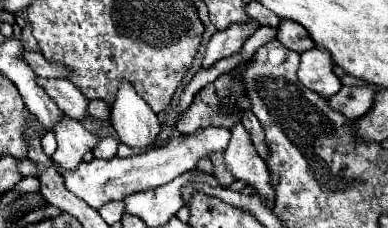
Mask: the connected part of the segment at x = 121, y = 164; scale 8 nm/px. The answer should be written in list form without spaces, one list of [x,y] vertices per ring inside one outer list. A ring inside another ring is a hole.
[[[204,128],[194,136],[172,136],[164,146],[156,146],[138,156],[128,156],[128,158],[114,156],[112,160],[92,160],[90,164],[80,162],[76,170],[62,172],[62,178],[66,190],[70,190],[74,196],[82,198],[86,204],[98,210],[106,202],[126,198],[130,192],[142,192],[174,180],[186,170],[196,168],[196,162],[202,156],[208,156],[210,152],[216,150],[226,150],[228,140],[230,140],[230,132],[226,128]]]

